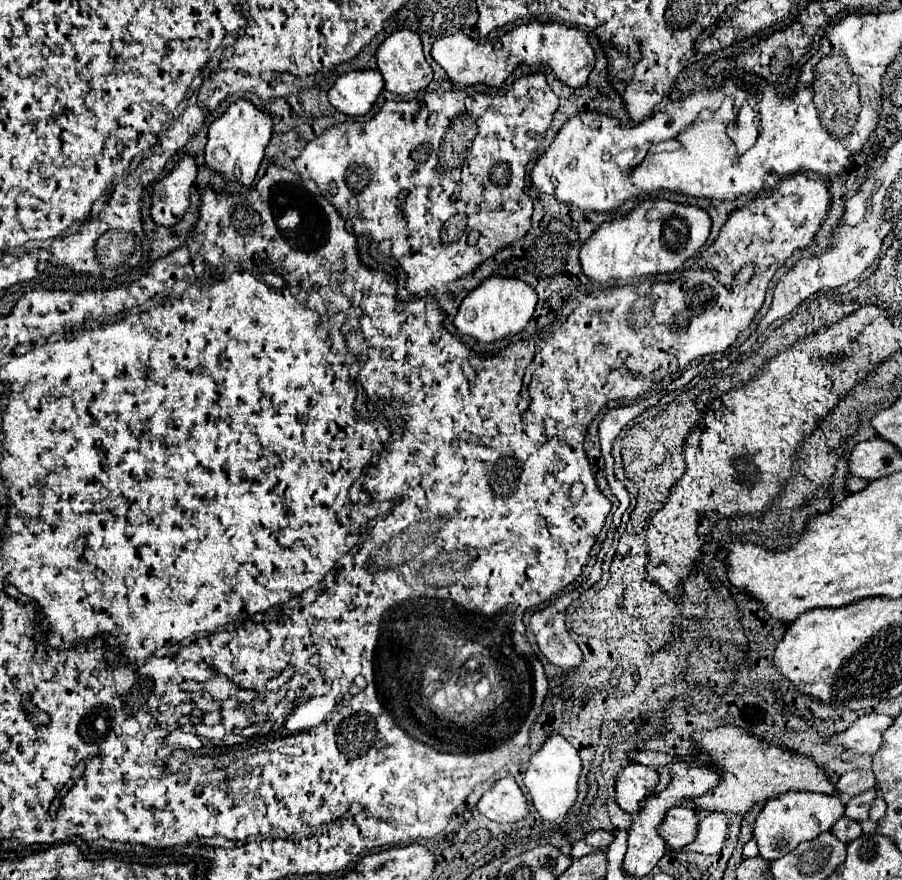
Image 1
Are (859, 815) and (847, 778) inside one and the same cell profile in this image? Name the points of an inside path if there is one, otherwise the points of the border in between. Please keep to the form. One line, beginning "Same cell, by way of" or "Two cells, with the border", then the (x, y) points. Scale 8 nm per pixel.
Two cells, with the border (845, 802), (856, 795), (861, 795), (877, 787)

